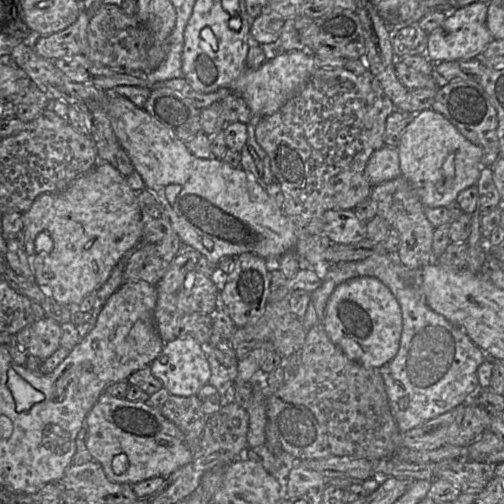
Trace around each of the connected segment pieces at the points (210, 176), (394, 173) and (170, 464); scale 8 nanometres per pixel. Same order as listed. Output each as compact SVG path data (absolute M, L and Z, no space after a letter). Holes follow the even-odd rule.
M107 91L108 93L108 116L111 121L114 133L121 145L121 147L127 152L129 158L132 161L134 169L139 173L145 188L150 190L163 205L173 229L178 234L183 249L193 249L198 251L203 257L218 267L218 263L224 257L238 257L243 253L252 253L265 260L268 259L279 259L287 251L293 250L296 252L299 259L300 269L313 269L315 273L323 280L325 272L331 265L327 264L324 259L324 251L332 244L330 239L325 235L311 235L303 230L298 230L292 223L289 222L285 216L283 210L279 208L271 199L269 194L266 192L264 185L261 181L256 180L251 172L246 172L242 167L233 167L221 159L210 158L202 159L193 155L186 146L186 143L182 141L177 135L163 123L158 121L152 115L150 115L144 108L137 107L128 98L115 94L113 91Z
M385 144L375 150L367 162L365 172L372 186L401 176L398 147L389 147Z
M104 392L88 412L85 423L86 447L92 458L101 464L106 477L112 482L132 485L157 476L166 479L171 473L192 461L193 453L188 448L182 431L147 403L116 398ZM118 454L125 454L128 460L128 467L122 474L116 474L112 468L112 460Z

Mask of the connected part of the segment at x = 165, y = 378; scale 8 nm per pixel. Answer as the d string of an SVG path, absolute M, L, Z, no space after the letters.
M192 336L178 337L165 342L161 353L150 364L154 377L159 379L169 393L176 396L189 397L197 395L199 390L208 384L211 368L207 359L207 347L204 348Z

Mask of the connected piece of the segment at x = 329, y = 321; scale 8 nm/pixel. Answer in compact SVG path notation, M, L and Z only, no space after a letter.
M371 276L339 284L328 299L324 328L331 341L352 361L379 369L398 353L403 328L402 311L390 289Z

